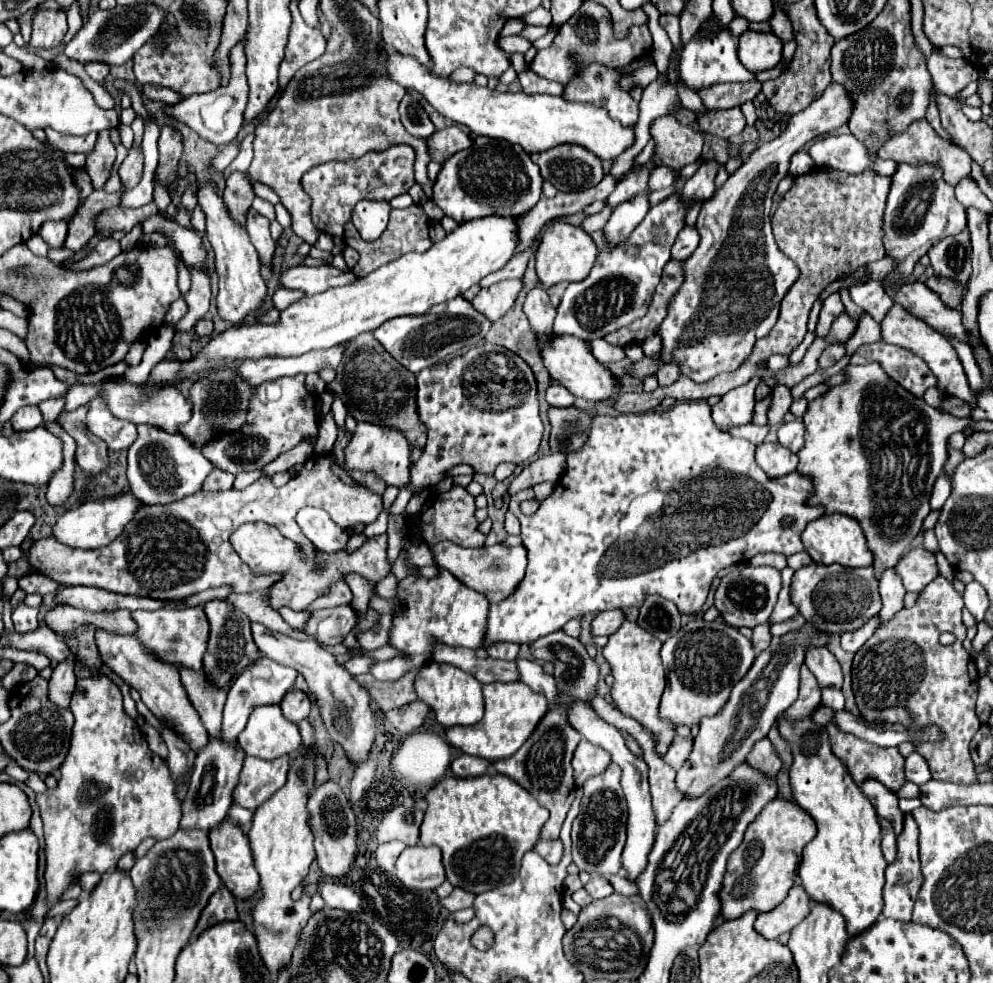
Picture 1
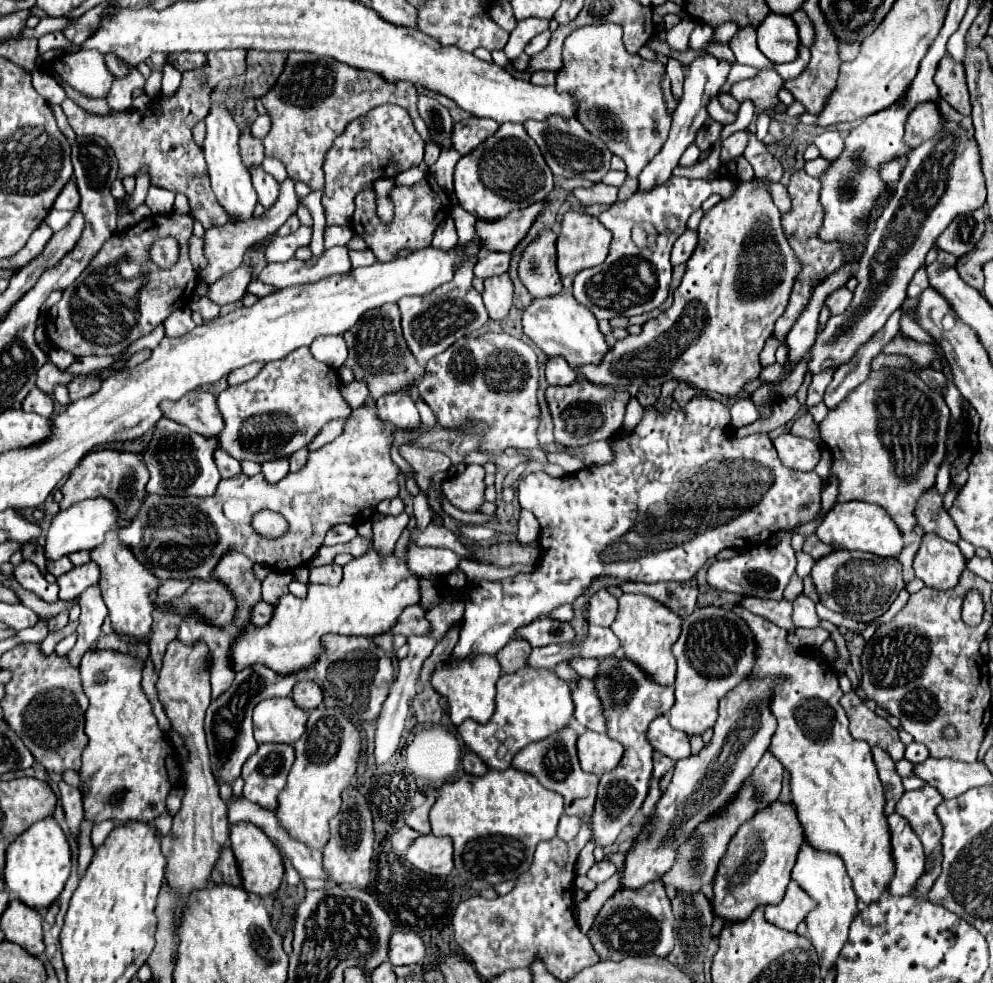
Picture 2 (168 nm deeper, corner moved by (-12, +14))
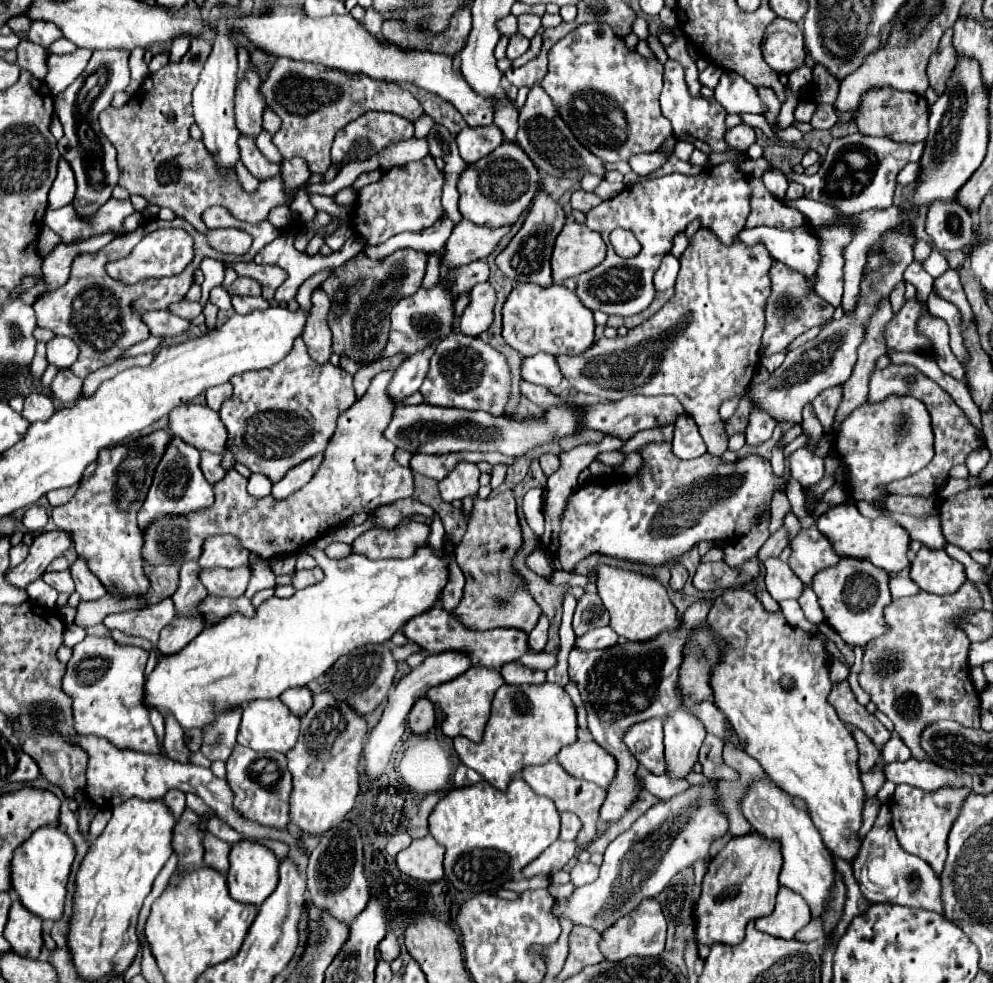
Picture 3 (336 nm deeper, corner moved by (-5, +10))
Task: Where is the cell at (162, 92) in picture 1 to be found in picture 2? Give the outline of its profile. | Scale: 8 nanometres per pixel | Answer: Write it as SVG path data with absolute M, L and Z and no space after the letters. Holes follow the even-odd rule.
M241 50L207 52L205 66L185 72L181 86L175 90L175 94L169 98L163 96L153 98L147 110L125 110L125 112L111 110L109 114L101 116L101 114L89 114L81 106L77 106L71 98L65 98L61 108L67 114L69 124L77 136L89 136L95 132L105 140L109 140L109 146L117 152L119 178L137 176L141 168L147 168L151 176L151 186L159 186L175 194L185 194L189 198L191 216L199 220L205 230L213 226L223 226L231 222L231 214L225 212L225 208L217 202L211 190L203 150L195 144L191 128L205 118L205 112L211 106L209 96L213 88L225 78L233 78L245 70L245 54L247 52Z

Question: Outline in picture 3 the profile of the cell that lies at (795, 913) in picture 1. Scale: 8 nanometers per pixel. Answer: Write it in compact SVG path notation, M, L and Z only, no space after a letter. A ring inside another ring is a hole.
M780 888L774 912L770 916L758 918L756 928L766 934L790 940L808 922L810 922L810 908L806 900L796 892L792 892L790 888Z

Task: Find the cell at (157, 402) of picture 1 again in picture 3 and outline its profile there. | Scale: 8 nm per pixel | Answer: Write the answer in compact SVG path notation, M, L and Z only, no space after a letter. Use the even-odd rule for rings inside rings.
M182 404L170 412L168 422L172 434L186 440L186 444L196 446L198 450L224 452L226 428L218 412L206 408L204 404Z

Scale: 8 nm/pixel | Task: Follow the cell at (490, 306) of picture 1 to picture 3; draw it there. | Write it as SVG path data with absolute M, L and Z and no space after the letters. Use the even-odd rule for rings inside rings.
M482 282L476 284L470 292L470 304L466 306L460 318L460 332L468 336L478 336L488 330L494 322L494 306L496 306L496 290L492 284Z

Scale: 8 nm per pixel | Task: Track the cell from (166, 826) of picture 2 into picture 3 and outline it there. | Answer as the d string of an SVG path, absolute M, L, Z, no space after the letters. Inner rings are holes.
M170 790L162 800L168 806L168 810L172 812L174 820L178 820L184 812L184 792L182 790Z

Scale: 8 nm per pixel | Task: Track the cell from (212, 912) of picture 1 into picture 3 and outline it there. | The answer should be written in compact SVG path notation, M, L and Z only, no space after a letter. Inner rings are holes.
M208 834L202 840L204 844L204 866L210 866L222 874L228 872L228 852L230 852L230 844L218 840L216 836Z

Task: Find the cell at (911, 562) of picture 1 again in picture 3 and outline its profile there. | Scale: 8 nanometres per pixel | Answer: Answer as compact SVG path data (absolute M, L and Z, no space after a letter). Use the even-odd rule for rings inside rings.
M922 546L910 566L910 578L930 594L952 594L966 582L964 566L950 558L946 550Z

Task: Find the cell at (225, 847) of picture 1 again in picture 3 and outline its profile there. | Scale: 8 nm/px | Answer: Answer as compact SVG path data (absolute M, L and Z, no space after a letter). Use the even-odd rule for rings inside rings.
M240 840L232 844L230 850L230 870L228 870L228 890L230 896L238 902L244 904L254 904L260 906L276 888L278 884L278 860L274 852L260 844L260 842L250 842L250 840Z

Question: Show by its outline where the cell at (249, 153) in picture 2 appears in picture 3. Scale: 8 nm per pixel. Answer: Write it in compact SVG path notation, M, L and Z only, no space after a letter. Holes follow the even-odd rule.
M250 66L246 78L236 86L236 108L234 108L236 128L244 136L254 136L254 140L262 132L262 112L266 108L266 102L258 92L260 84L262 78L258 76L256 68Z

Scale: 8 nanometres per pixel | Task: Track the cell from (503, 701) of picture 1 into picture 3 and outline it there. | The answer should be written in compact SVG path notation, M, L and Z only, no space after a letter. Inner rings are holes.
M502 684L492 702L492 714L488 718L484 738L470 742L464 736L454 738L454 750L462 764L476 770L486 782L498 790L506 790L516 772L530 764L550 762L562 746L576 740L576 708L570 696L558 684Z

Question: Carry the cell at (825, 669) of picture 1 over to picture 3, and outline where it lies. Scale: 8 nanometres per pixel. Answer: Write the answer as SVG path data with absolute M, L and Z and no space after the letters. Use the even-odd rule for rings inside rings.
M770 558L764 562L766 568L766 590L774 600L798 600L802 596L802 580L790 572L790 566L778 558Z

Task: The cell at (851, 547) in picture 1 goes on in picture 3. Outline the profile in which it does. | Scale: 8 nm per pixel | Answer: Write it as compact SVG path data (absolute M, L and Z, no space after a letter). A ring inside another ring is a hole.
M840 504L840 506L828 508L816 520L816 526L820 528L822 534L828 536L830 544L834 544L834 552L838 552L838 556L870 560L874 566L878 566L890 574L898 574L900 570L908 568L906 552L910 546L910 536L892 518L870 520L870 518L864 518L854 504Z

